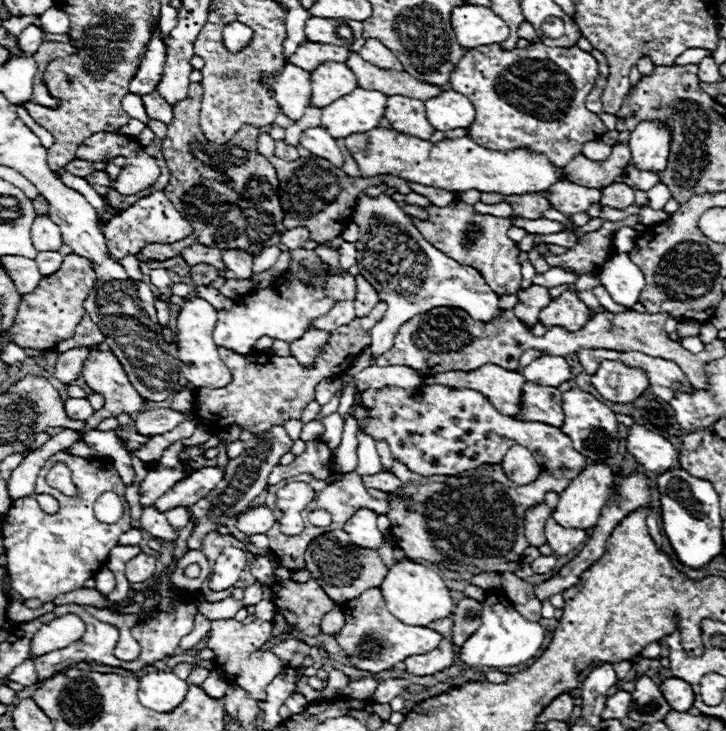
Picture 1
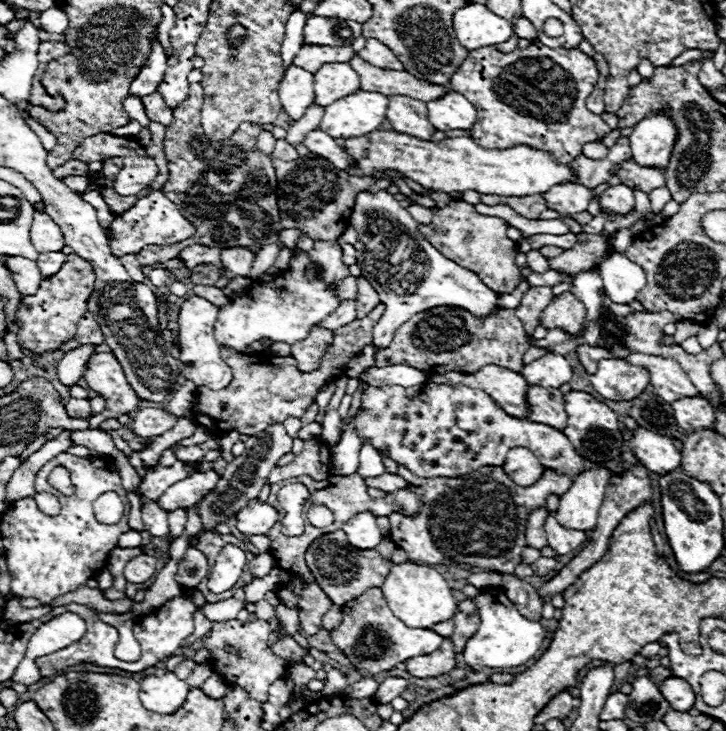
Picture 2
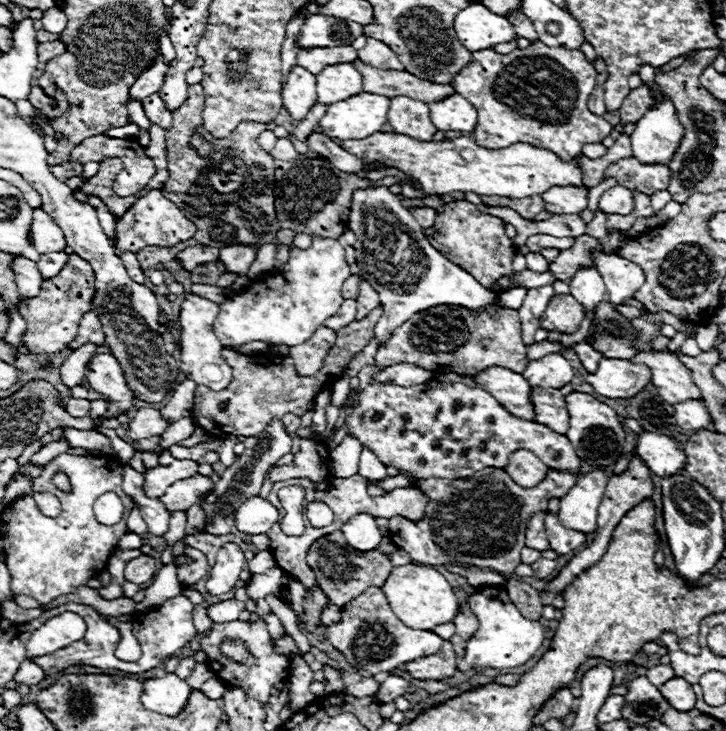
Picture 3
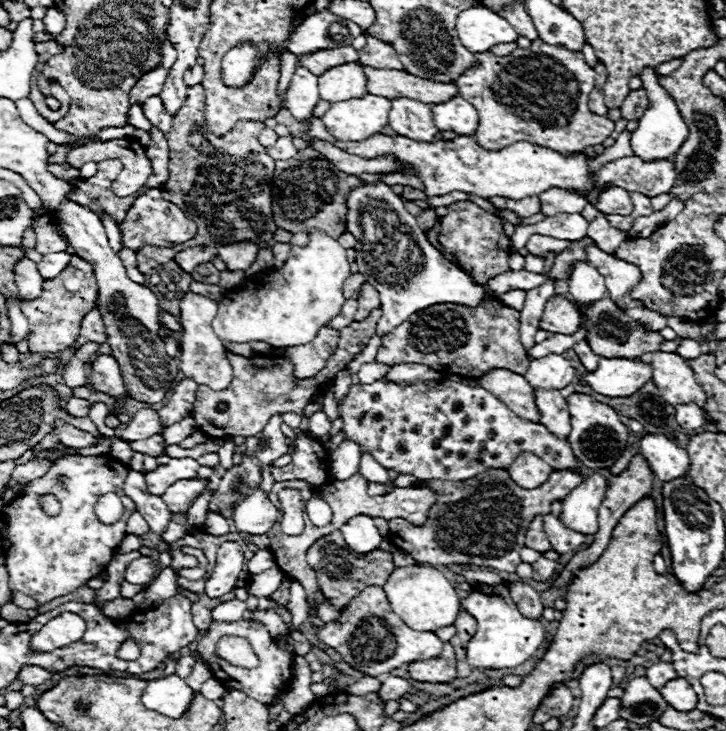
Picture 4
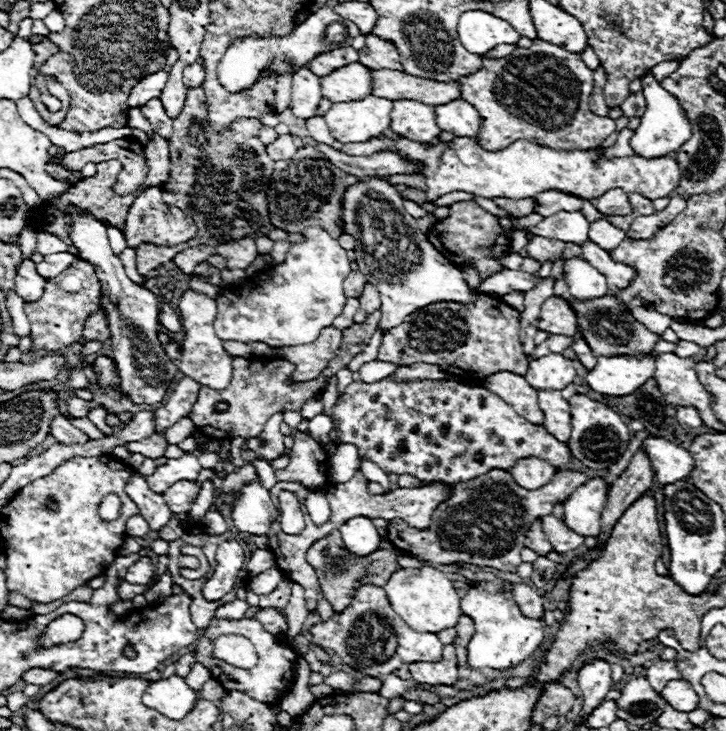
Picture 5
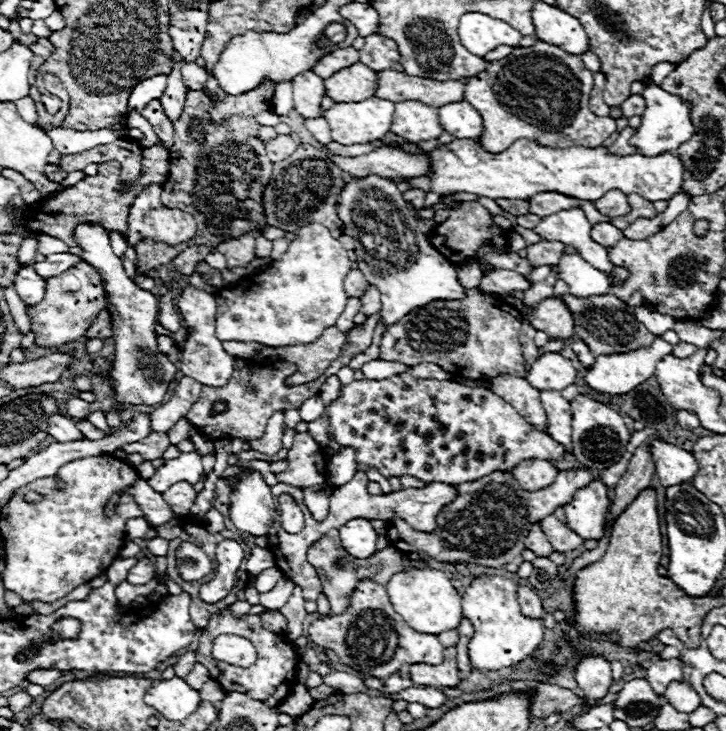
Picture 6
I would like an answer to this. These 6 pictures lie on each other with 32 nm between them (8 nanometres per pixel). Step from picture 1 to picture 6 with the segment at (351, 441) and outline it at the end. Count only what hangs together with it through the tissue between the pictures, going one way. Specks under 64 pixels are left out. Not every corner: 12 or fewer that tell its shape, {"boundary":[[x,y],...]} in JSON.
{"boundary":[[340,448],[328,462],[328,484],[340,486],[358,470],[356,450]]}

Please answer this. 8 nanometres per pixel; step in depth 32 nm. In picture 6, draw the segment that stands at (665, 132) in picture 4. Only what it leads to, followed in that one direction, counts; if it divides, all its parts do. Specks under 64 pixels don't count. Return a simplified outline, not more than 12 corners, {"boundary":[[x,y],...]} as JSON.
{"boundary":[[644,78],[646,110],[632,136],[644,156],[690,140],[690,108]]}

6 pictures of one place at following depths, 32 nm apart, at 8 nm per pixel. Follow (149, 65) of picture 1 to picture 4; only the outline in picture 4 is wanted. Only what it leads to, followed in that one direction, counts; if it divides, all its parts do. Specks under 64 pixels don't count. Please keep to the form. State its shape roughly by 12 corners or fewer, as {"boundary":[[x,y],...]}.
{"boundary":[[164,66],[146,72],[130,90],[130,104],[160,94]]}

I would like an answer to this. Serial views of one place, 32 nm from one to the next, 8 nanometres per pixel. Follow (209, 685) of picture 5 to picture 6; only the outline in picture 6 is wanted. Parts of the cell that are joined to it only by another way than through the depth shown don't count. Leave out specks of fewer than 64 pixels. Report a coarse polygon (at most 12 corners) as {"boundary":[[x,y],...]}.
{"boundary":[[208,680],[200,690],[200,698],[208,702],[220,702],[226,692]]}

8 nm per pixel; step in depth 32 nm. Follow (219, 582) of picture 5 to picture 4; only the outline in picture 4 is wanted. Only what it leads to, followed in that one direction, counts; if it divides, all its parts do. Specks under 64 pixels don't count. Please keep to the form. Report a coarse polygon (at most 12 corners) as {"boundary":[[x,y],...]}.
{"boundary":[[224,542],[205,594],[221,597],[236,586],[244,554],[236,542]]}

